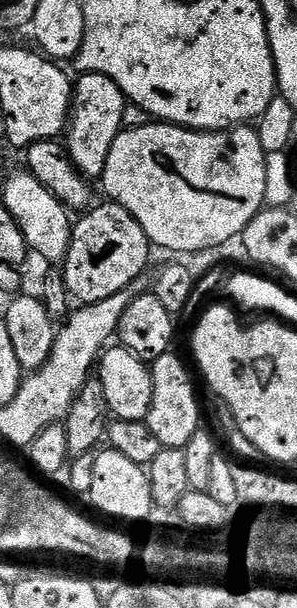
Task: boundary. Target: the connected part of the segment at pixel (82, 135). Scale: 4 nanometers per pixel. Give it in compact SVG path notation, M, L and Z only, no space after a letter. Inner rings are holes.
M84 72L79 77L80 79L75 79L74 82L74 93L70 107L70 129L66 134L66 139L68 138L66 150L70 155L72 165L85 178L95 180L103 175L110 148L124 126L126 99L119 86L111 82L104 74Z

